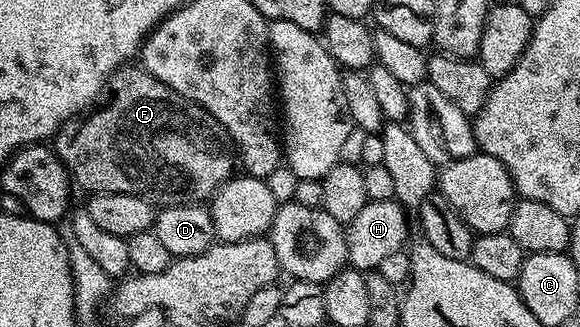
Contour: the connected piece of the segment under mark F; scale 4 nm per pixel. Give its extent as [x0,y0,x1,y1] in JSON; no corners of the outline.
[52,66,236,206]

